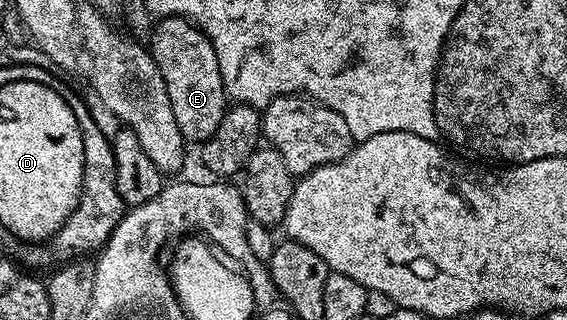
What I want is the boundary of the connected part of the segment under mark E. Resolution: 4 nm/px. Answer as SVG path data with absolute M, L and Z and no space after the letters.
M162 17L156 24L147 40L147 48L167 83L167 99L171 99L175 123L179 123L179 131L186 142L200 143L211 139L227 108L225 84L219 71L219 59L215 59L215 47L209 42L209 36L186 17Z

